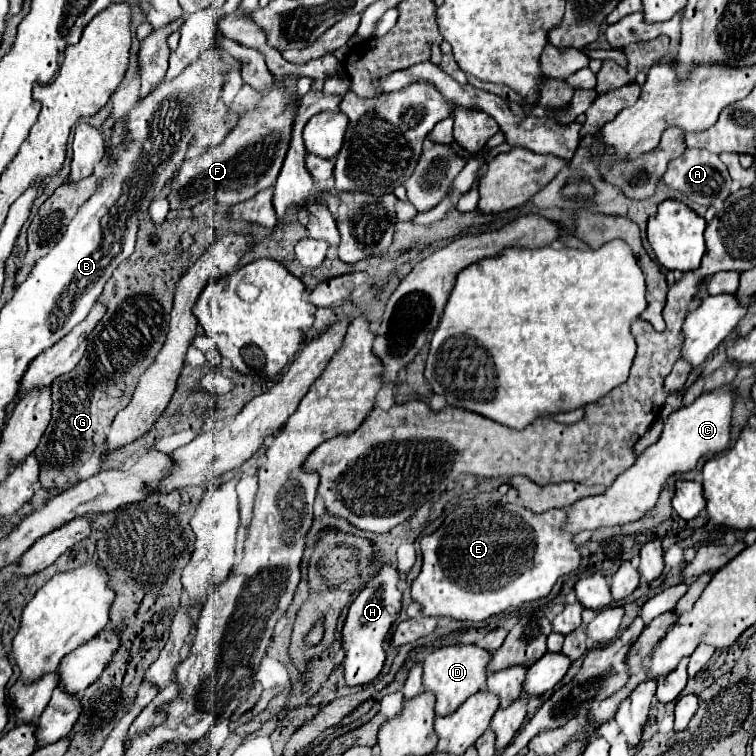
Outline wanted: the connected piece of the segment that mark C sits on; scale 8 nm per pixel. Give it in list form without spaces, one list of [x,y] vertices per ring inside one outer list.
[[[728,387],[716,389],[712,393],[706,393],[698,397],[692,405],[682,407],[674,411],[664,425],[664,433],[658,443],[646,447],[638,461],[626,469],[622,475],[614,479],[614,483],[600,495],[586,497],[582,501],[576,501],[566,511],[568,521],[562,527],[566,533],[580,533],[586,529],[600,529],[600,527],[612,527],[612,525],[626,525],[630,521],[640,519],[646,511],[650,511],[660,495],[662,485],[666,479],[674,473],[686,473],[696,467],[700,457],[712,457],[720,451],[724,451],[730,443],[730,417],[732,417],[732,405],[734,405],[736,393],[732,393]]]

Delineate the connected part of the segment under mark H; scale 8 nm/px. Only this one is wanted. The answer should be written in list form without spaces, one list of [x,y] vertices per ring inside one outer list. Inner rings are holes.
[[[384,565],[368,583],[366,587],[358,593],[358,597],[352,601],[348,609],[348,617],[342,629],[344,637],[344,649],[346,649],[346,659],[344,659],[344,677],[346,685],[356,687],[356,685],[368,685],[378,677],[378,673],[384,667],[386,653],[382,649],[382,643],[388,635],[390,625],[394,623],[396,615],[400,613],[400,601],[402,593],[398,589],[400,575],[392,565]]]

